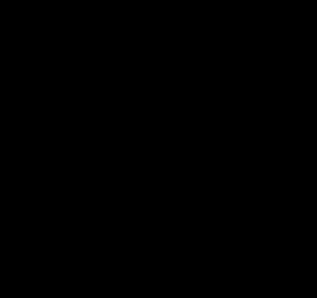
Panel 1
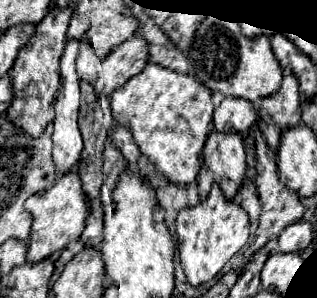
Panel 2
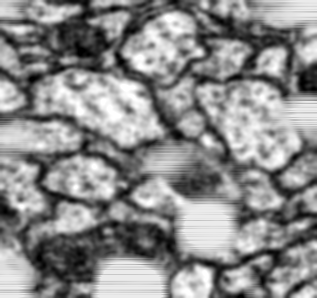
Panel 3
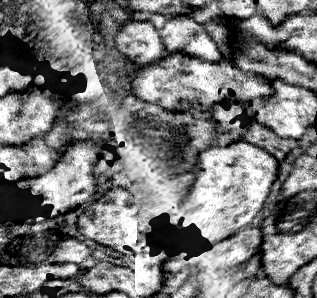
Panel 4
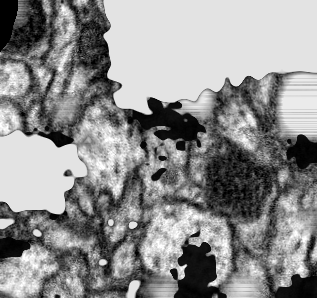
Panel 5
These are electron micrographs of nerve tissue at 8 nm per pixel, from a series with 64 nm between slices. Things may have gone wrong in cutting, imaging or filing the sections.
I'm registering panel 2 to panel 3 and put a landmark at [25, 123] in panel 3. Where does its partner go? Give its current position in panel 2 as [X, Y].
[92, 295]

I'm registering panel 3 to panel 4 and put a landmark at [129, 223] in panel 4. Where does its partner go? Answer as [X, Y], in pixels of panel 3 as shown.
[167, 45]

